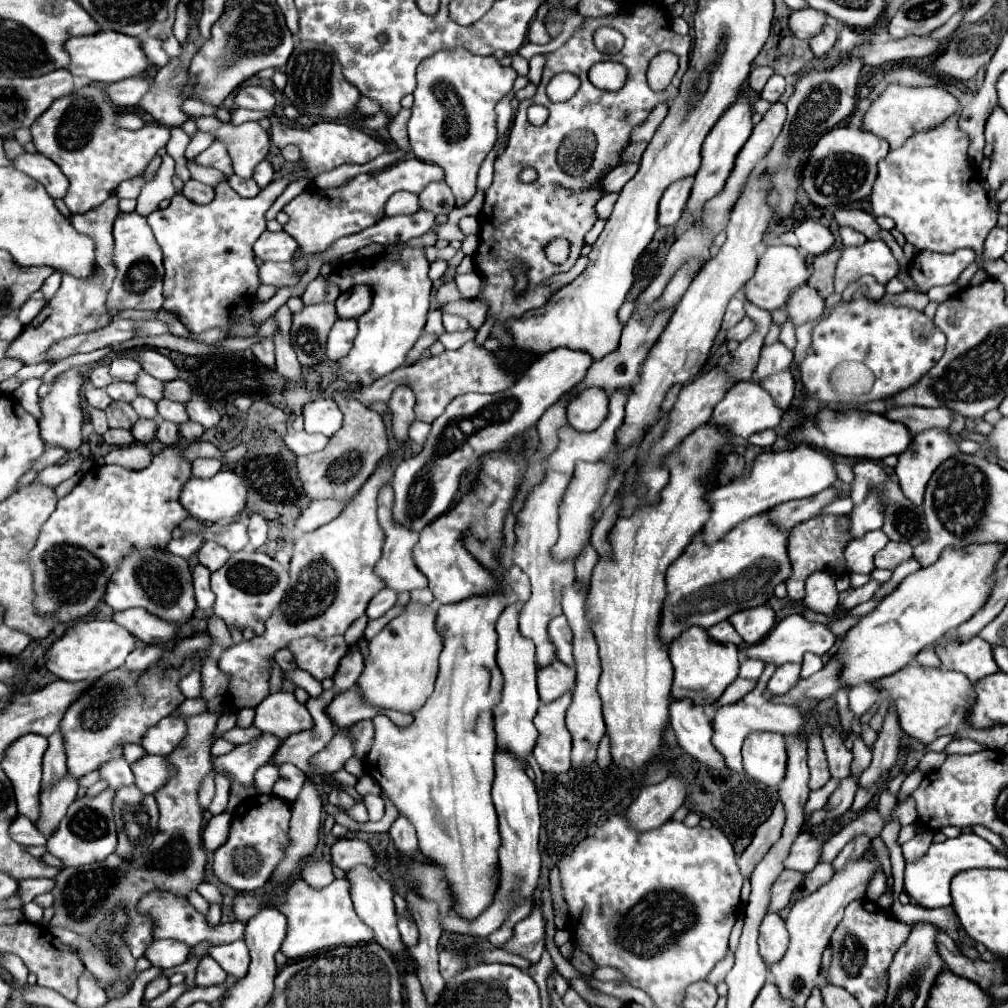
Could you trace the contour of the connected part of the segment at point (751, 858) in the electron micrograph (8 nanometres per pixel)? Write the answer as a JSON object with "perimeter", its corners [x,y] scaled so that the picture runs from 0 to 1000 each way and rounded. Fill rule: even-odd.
{"perimeter":[[[771,794],[765,810],[757,817],[753,817],[753,821],[747,829],[747,835],[743,837],[743,841],[733,851],[733,861],[735,861],[737,869],[745,869],[751,855],[761,847],[761,843],[767,839],[767,835],[773,833],[777,817],[779,817],[779,806],[777,806],[775,794]]]}

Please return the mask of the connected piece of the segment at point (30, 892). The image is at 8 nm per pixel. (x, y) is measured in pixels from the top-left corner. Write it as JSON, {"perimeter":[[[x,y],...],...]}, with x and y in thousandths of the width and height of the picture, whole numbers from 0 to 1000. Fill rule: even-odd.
{"perimeter":[[[31,871],[31,873],[21,873],[19,875],[19,881],[17,881],[17,891],[27,897],[31,895],[35,889],[39,887],[45,887],[53,881],[53,873],[47,873],[47,871]]]}

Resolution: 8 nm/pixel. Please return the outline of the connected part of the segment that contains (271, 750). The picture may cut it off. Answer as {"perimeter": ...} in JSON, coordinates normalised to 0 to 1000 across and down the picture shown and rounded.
{"perimeter":[[[259,728],[255,734],[247,738],[239,738],[227,748],[221,750],[211,750],[211,766],[223,768],[229,772],[229,784],[237,792],[245,792],[245,784],[251,778],[251,768],[255,762],[265,758],[265,754],[273,748],[277,742],[277,734],[273,730]]]}

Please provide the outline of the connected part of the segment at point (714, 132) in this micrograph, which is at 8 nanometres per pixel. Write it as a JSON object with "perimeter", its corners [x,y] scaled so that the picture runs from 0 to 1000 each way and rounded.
{"perimeter":[[[735,89],[729,103],[725,107],[721,107],[721,111],[717,111],[717,115],[713,117],[713,123],[709,123],[709,127],[705,127],[705,131],[701,133],[701,139],[697,143],[697,149],[695,149],[695,167],[693,171],[689,173],[689,183],[688,183],[688,188],[686,188],[686,198],[684,198],[684,208],[686,208],[686,214],[689,218],[689,222],[695,218],[695,210],[697,210],[697,202],[711,194],[715,190],[715,187],[719,185],[721,181],[721,175],[725,173],[725,167],[729,163],[729,157],[733,153],[733,149],[737,147],[737,143],[741,141],[741,137],[745,135],[745,129],[747,129],[747,121],[745,121],[745,115],[747,115],[747,107],[745,107],[745,101],[743,101],[743,95]]]}

